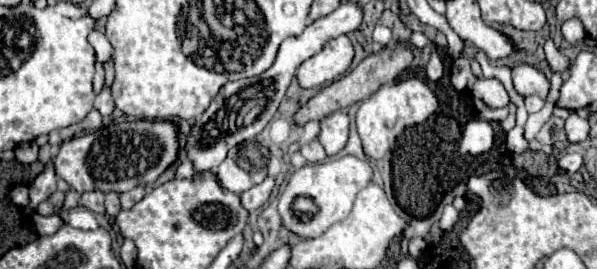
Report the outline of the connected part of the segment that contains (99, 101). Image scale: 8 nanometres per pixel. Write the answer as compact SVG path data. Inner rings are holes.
M102 88L102 92L96 96L94 100L94 108L102 114L102 116L110 116L114 110L114 100L110 94L110 88Z

